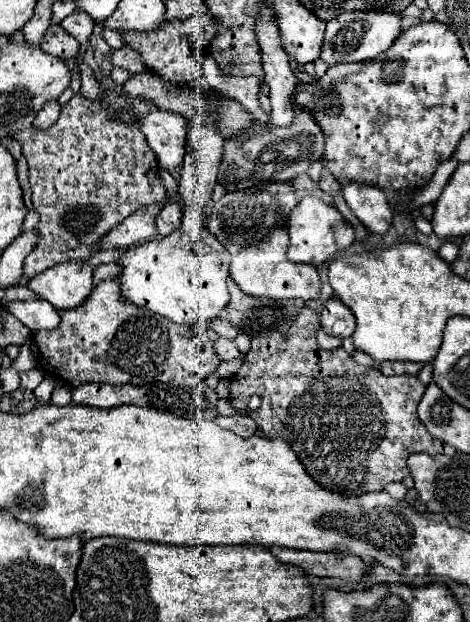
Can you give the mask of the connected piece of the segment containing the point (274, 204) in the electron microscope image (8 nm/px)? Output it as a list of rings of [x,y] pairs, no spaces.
[[[266,183],[246,191],[226,193],[218,203],[214,203],[206,229],[214,233],[214,237],[230,251],[230,277],[244,293],[270,299],[318,299],[320,277],[316,267],[306,263],[292,263],[286,257],[286,219],[296,203],[298,197],[294,195],[290,183]]]

